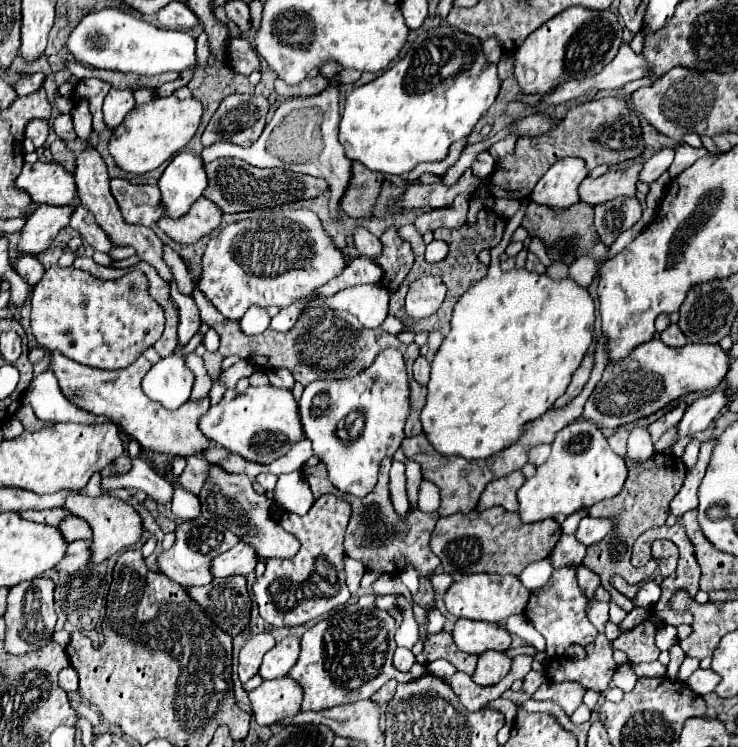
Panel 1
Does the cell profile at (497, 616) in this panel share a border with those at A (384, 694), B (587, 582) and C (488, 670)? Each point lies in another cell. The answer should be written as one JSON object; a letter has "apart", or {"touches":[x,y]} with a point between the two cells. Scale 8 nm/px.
{"A":"apart","B":"apart","C":"apart"}

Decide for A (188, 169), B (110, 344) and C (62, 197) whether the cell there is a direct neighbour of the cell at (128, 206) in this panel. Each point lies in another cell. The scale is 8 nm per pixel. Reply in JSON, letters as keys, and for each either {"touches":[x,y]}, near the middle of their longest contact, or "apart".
{"A":{"touches":[160,198]},"B":"apart","C":"apart"}

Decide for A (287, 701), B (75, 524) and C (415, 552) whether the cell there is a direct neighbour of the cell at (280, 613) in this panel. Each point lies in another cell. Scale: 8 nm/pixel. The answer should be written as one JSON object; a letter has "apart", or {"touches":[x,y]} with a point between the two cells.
{"A":"apart","B":"apart","C":{"touches":[347,525]}}

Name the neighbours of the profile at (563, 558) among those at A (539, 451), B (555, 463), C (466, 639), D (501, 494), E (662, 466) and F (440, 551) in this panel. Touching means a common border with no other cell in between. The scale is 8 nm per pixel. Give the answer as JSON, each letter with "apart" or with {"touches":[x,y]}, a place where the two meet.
{"A":"apart","B":"apart","C":"apart","D":"apart","E":{"touches":[585,554]},"F":{"touches":[555,545]}}

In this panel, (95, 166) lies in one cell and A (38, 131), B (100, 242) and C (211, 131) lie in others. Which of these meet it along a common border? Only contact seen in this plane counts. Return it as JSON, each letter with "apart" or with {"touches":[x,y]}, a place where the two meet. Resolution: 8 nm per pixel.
{"A":"apart","B":{"touches":[97,222]},"C":"apart"}

